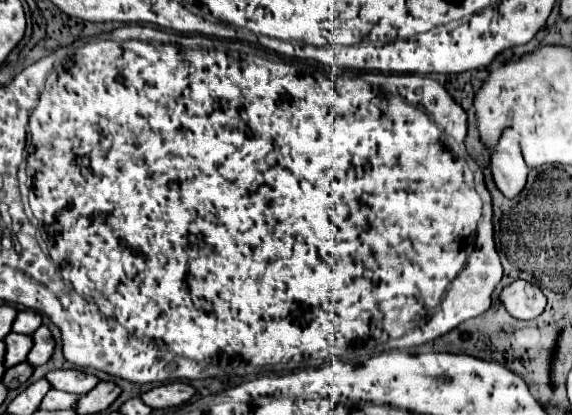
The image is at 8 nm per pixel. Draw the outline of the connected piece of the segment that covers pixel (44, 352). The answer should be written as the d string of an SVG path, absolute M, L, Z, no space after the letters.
M41 325L41 327L33 333L33 343L35 343L35 345L33 345L31 353L27 355L27 361L33 363L33 367L47 363L47 361L51 359L51 355L53 355L53 349L55 349L55 339L53 339L49 327Z

